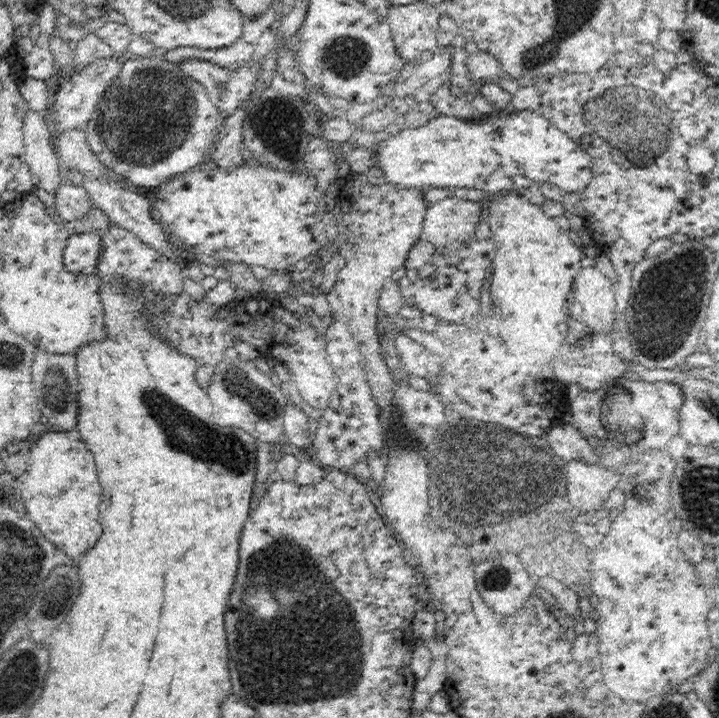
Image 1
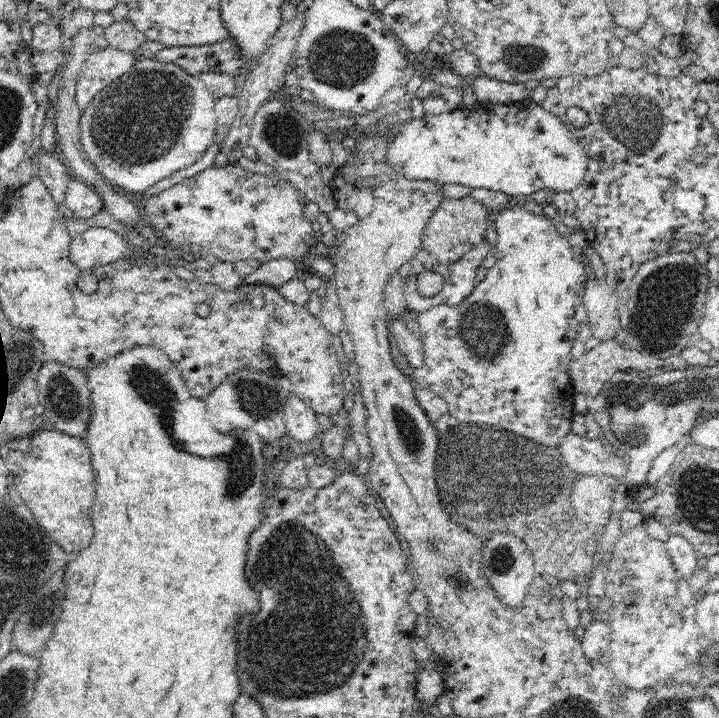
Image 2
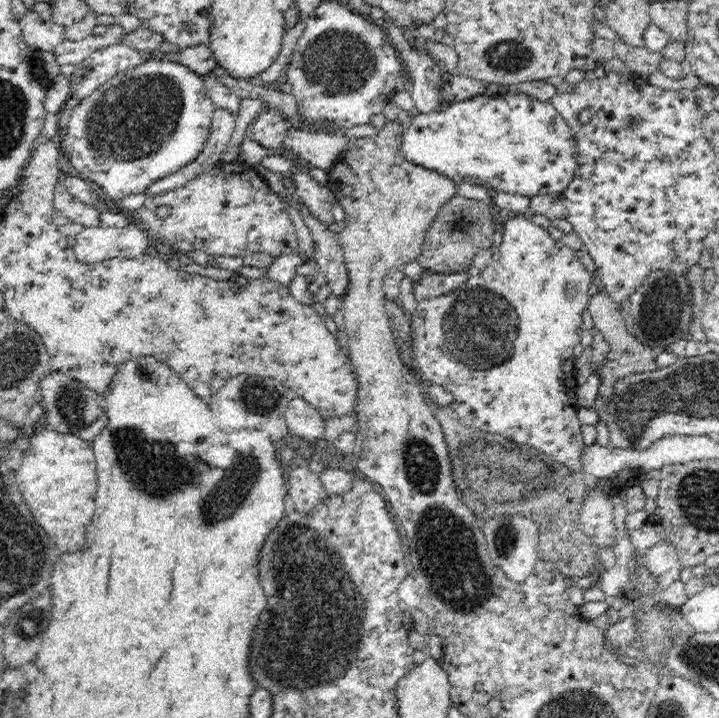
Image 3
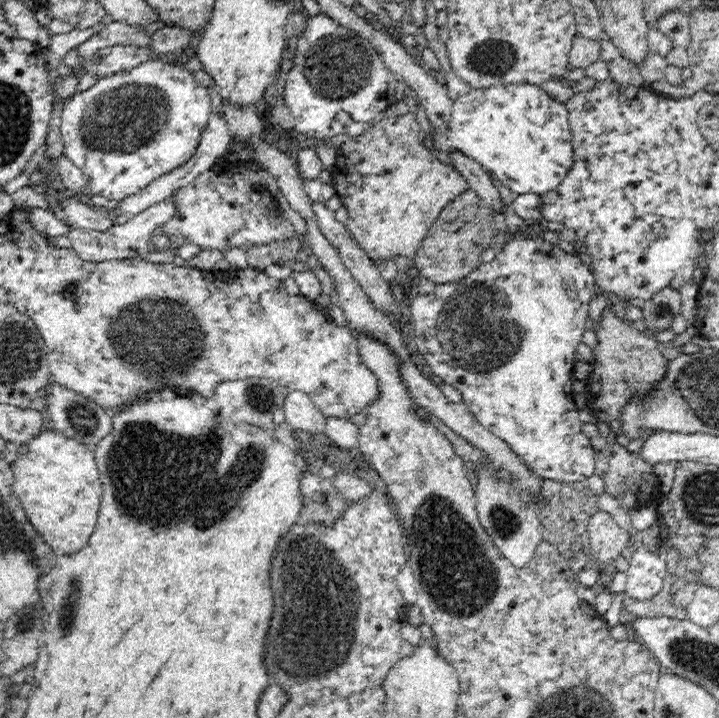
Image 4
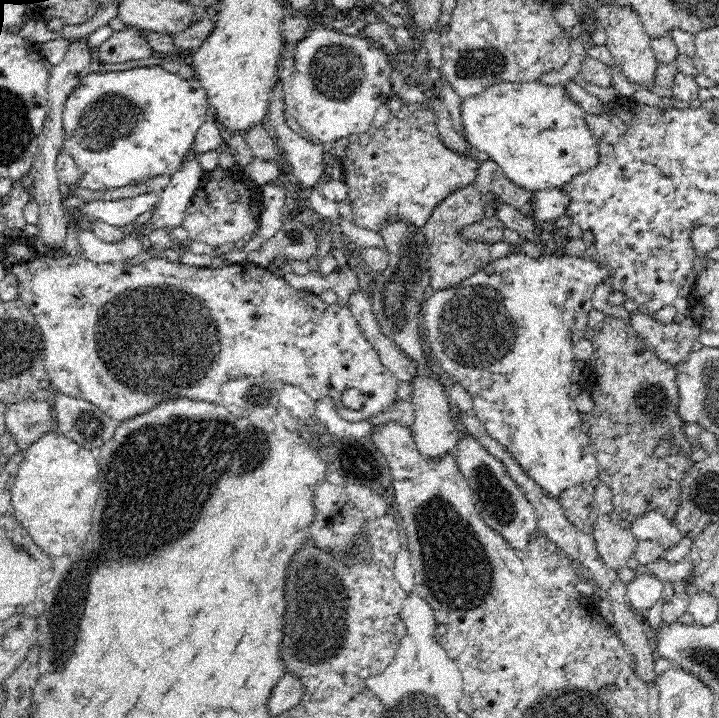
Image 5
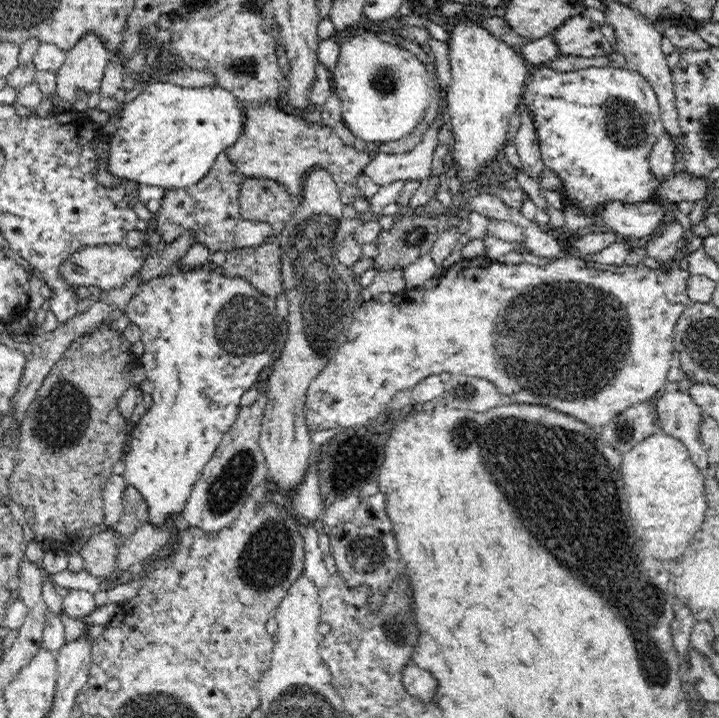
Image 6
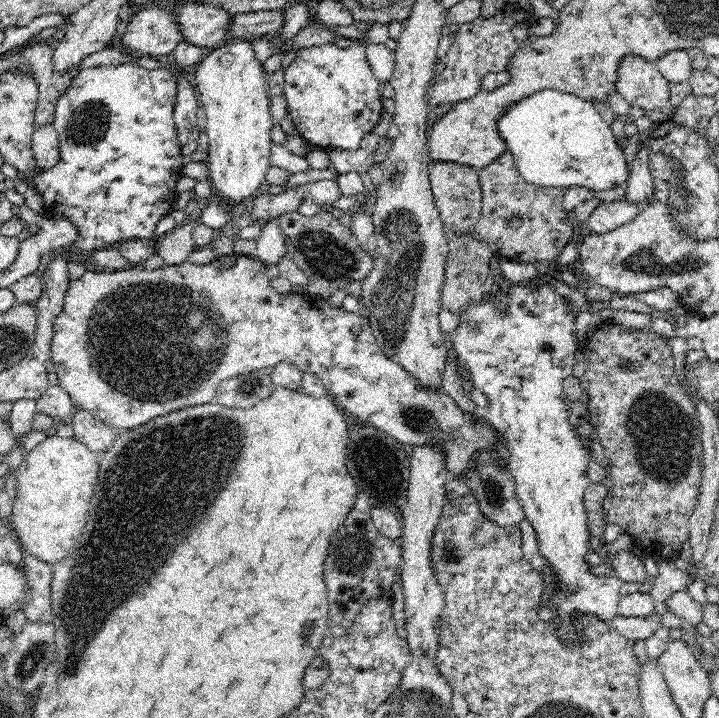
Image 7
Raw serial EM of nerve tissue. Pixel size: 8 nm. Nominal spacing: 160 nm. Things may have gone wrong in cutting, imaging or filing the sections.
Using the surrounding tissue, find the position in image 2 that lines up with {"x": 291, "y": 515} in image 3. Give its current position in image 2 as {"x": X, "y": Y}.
{"x": 291, "y": 515}

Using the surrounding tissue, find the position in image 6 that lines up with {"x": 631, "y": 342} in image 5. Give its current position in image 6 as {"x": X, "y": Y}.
{"x": 87, "y": 342}

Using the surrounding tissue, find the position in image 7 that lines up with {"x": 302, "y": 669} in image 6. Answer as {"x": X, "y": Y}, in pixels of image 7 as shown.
{"x": 416, "y": 669}

